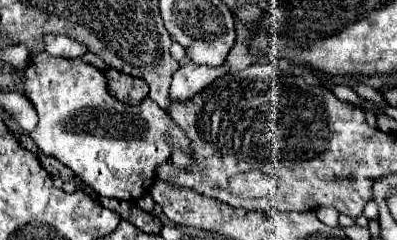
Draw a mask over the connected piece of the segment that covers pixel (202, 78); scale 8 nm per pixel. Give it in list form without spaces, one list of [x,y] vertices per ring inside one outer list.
[[[186,62],[178,68],[178,72],[172,78],[172,86],[170,86],[170,98],[172,100],[190,100],[192,96],[196,96],[202,88],[206,88],[214,78],[224,76],[228,72],[228,62],[224,62],[218,68],[210,68],[210,66],[198,66],[194,62]]]

